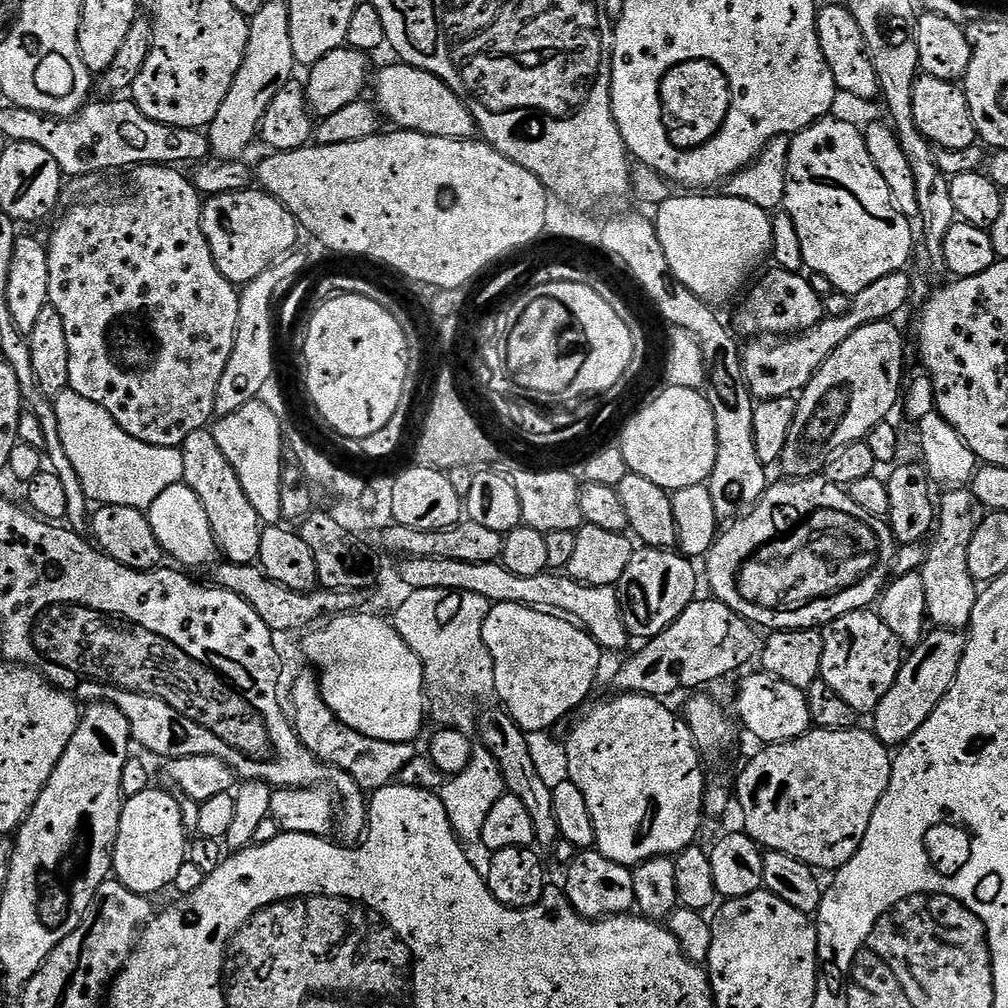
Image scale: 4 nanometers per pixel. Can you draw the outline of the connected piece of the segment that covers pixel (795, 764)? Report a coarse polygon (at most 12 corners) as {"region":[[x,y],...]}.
{"region":[[813,727],[734,783],[743,831],[846,866],[890,786],[875,731]]}

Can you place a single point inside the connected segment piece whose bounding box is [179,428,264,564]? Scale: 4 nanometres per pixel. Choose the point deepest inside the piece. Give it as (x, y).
(237, 528)

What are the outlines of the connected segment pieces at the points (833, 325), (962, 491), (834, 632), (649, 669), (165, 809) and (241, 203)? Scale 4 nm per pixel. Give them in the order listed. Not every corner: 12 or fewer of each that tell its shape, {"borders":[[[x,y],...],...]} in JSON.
{"borders":[[[886,274],[846,314],[749,339],[757,401],[803,392],[854,330],[909,307],[911,275]],[[967,487],[938,496],[919,574],[929,621],[967,629],[982,509]],[[875,611],[823,625],[825,680],[875,713],[906,655]],[[697,598],[616,672],[620,694],[700,690],[762,651],[762,636]],[[150,786],[123,801],[115,879],[172,888],[186,859],[182,810]],[[263,190],[207,197],[210,254],[249,284],[296,244],[296,219]]]}

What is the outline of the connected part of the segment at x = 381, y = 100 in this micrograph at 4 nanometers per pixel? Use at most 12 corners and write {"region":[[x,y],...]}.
{"region":[[395,62],[375,103],[397,129],[470,140],[476,120],[432,72]]}

